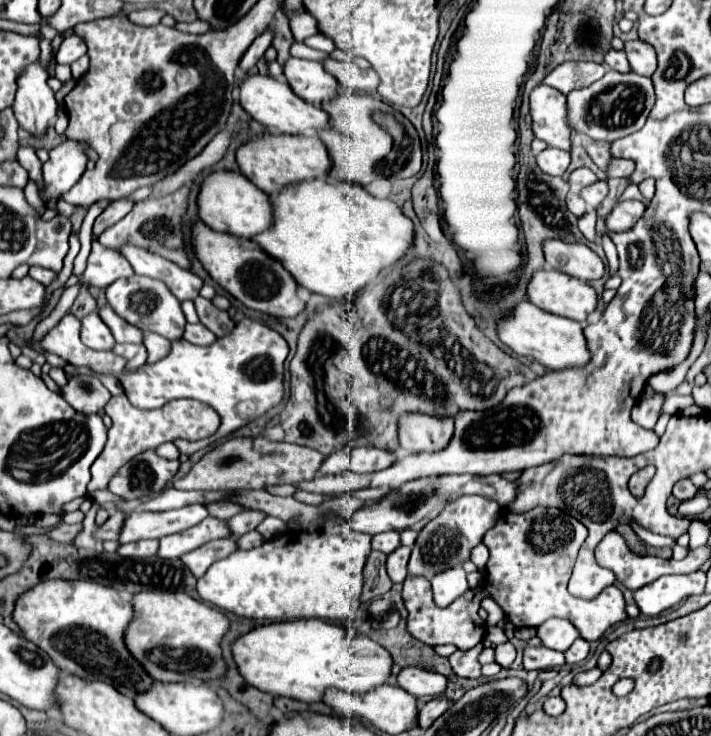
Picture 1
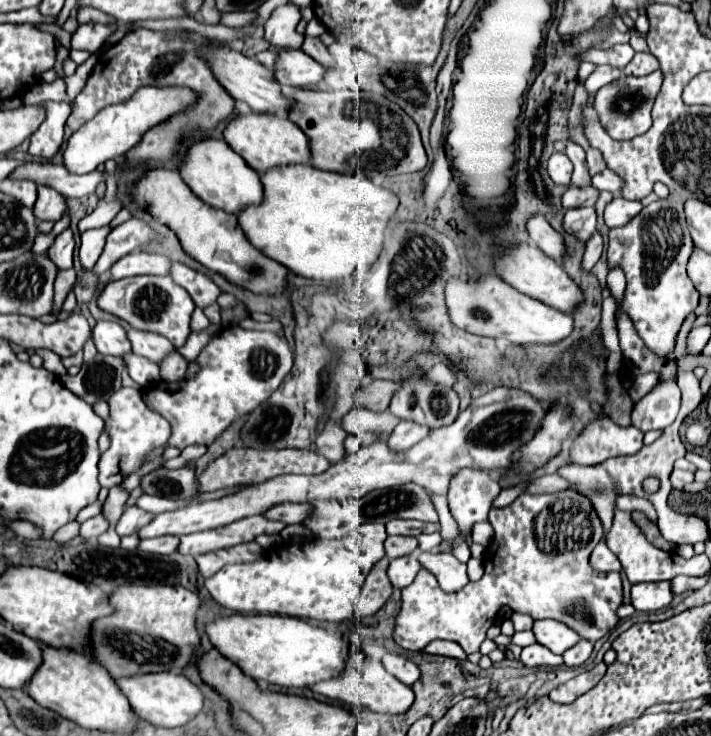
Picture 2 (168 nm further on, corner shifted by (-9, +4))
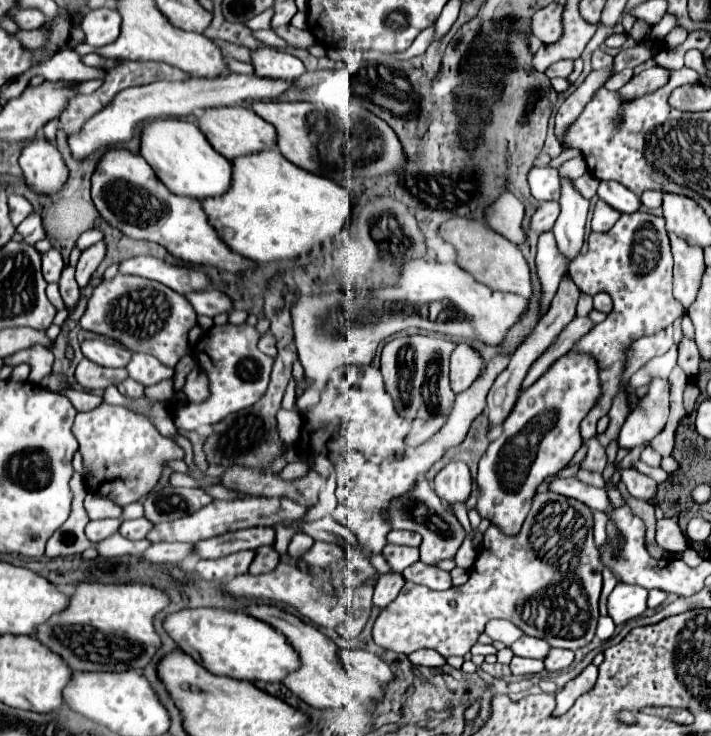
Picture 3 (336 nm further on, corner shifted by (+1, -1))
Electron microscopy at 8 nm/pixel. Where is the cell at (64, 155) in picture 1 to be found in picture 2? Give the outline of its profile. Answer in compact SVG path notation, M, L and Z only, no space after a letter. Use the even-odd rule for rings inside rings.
M144 86L134 94L132 100L104 108L100 114L96 114L96 118L92 118L92 122L86 122L68 138L64 148L66 170L72 174L88 174L102 162L120 158L142 138L144 130L150 130L152 126L156 126L156 122L162 122L164 118L168 118L168 114L184 110L184 102L192 102L192 94L188 94L188 90L158 90Z

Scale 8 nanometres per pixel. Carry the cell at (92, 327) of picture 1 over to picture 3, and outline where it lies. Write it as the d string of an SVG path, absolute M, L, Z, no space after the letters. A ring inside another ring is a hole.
M94 337L84 341L82 353L86 359L102 367L126 367L126 363L130 363L130 357L132 357L132 351L104 337Z

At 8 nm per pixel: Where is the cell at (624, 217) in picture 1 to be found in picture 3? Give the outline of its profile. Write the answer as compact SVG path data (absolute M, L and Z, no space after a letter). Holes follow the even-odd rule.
M598 199L594 207L594 217L592 217L592 231L600 231L600 233L610 231L610 227L618 221L618 217L620 217L618 211L614 211L608 203Z

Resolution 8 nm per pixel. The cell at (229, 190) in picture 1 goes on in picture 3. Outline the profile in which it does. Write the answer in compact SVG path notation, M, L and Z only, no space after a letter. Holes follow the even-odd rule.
M154 119L144 123L140 135L140 155L148 161L158 179L176 195L188 195L194 199L216 197L226 193L232 185L230 161L218 155L206 141L204 133L190 121Z

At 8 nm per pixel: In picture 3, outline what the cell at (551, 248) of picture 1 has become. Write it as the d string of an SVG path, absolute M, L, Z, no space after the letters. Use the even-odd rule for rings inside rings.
M502 193L500 199L486 207L484 219L490 229L504 235L508 241L516 245L524 241L524 205L512 193Z

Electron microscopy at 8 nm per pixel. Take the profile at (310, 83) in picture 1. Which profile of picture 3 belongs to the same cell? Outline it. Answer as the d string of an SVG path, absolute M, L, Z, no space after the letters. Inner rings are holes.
M266 45L252 51L252 65L258 77L272 79L298 79L306 71L298 57Z

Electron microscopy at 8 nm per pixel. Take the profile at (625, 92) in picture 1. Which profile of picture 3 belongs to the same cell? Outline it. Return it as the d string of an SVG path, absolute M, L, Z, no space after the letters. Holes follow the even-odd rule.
M652 67L652 69L646 69L642 71L640 75L632 77L632 81L628 81L618 93L624 97L624 99L636 99L636 97L642 97L646 93L652 93L660 87L664 87L670 79L670 71L664 69L664 67Z

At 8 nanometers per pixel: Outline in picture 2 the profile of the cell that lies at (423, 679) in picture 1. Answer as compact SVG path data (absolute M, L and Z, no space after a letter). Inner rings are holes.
M386 654L382 658L382 664L388 672L392 672L400 682L412 686L418 678L420 678L420 670L416 668L416 664L412 664L408 658L404 656L396 656L396 654Z

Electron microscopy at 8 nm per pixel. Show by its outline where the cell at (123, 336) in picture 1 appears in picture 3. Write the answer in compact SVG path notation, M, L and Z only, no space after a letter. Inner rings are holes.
M134 353L132 355L132 361L128 363L128 375L142 383L144 387L150 387L150 385L156 385L164 379L172 379L174 377L174 369L172 367L166 367L162 363L158 363L158 359L154 359L152 355L146 355L146 353Z

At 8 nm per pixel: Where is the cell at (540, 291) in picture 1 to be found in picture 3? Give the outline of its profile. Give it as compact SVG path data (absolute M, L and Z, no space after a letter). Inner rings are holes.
M452 217L444 221L438 229L440 239L444 243L450 243L456 249L456 263L468 271L478 283L496 289L496 291L508 291L522 297L532 297L532 283L530 283L530 269L526 259L522 257L518 245L504 239L490 227L486 227L478 219L466 219L466 217Z

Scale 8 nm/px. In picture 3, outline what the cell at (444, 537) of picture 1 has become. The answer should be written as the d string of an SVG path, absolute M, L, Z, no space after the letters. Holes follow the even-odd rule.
M452 461L448 463L434 479L434 489L440 499L446 499L450 503L466 501L472 489L472 475L466 463Z

